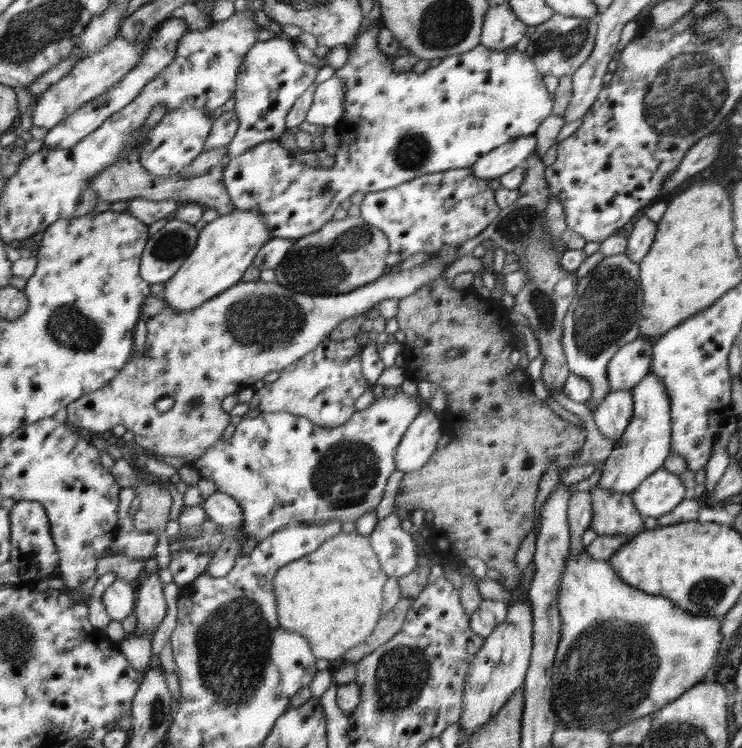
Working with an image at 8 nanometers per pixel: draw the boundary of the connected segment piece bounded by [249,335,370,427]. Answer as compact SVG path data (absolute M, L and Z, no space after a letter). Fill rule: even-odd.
M356 335L338 342L323 340L314 350L279 371L279 377L270 384L255 390L249 408L258 408L262 413L291 412L308 417L321 427L338 427L350 421L355 412L354 402L370 389L365 373L360 366L359 340Z

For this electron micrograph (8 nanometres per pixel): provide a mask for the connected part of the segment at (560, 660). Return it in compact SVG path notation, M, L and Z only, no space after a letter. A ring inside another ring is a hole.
M584 549L580 554L574 556L568 554L566 570L560 580L560 590L558 590L558 610L560 619L562 619L562 638L558 642L556 656L553 664L553 686L551 691L551 701L553 704L552 712L557 716L559 725L570 728L594 728L604 732L614 732L618 728L634 720L642 719L644 716L654 714L660 711L666 704L674 703L674 700L680 699L690 688L696 684L706 681L706 674L714 669L719 669L722 664L722 654L720 654L720 642L722 642L722 620L719 617L712 616L694 616L692 613L678 607L678 604L665 596L651 595L634 588L623 581L620 574L604 560L590 559L590 554Z

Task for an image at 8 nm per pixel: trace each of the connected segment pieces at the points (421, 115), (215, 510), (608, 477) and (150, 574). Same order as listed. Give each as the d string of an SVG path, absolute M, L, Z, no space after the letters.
M379 18L372 25L364 29L364 32L358 35L358 39L354 43L348 45L348 61L346 65L337 68L335 71L336 78L340 78L342 82L342 89L344 92L344 113L339 124L340 145L338 151L334 155L335 162L332 168L322 168L318 165L316 167L306 164L306 160L302 160L302 156L297 151L290 151L283 148L277 141L267 141L266 143L258 144L250 151L234 157L233 159L226 159L224 162L224 184L226 185L227 193L230 195L231 201L238 210L252 210L252 212L260 212L262 218L266 220L266 226L269 226L270 235L274 238L284 238L286 240L298 240L302 236L308 236L314 232L318 232L326 224L330 223L330 218L334 216L336 208L340 206L340 202L344 202L346 198L350 198L354 192L362 190L365 194L370 192L386 191L388 188L401 186L402 183L408 183L409 180L417 179L418 177L435 172L449 171L453 168L470 167L480 156L492 152L494 148L516 140L521 136L528 136L532 132L538 130L538 126L544 122L544 118L550 116L552 110L552 96L546 88L544 82L544 74L537 68L536 62L526 51L505 52L498 51L493 48L482 46L472 48L468 52L446 57L434 67L430 67L422 73L410 71L394 71L393 59L389 57L386 52L382 52L378 47L378 32L384 23Z
M216 491L206 500L202 500L201 505L209 520L220 524L221 531L227 536L234 536L240 530L240 526L244 524L242 507L228 494Z
M650 371L642 382L638 382L633 393L633 419L625 433L615 441L614 448L602 467L602 475L597 482L606 492L630 495L640 487L644 480L664 467L665 460L671 451L671 410L668 394L658 380L658 376Z
M154 549L149 560L144 564L144 572L137 581L138 600L134 606L136 636L154 635L168 612L168 606L162 592L164 584L160 582L158 577L160 569L155 558L156 550Z

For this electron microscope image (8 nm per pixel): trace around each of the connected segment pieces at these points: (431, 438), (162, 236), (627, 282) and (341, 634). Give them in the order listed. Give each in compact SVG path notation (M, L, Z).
M426 408L413 421L397 448L397 470L406 473L424 467L436 452L438 438L440 438L440 422L435 412Z
M180 219L166 222L146 243L140 274L150 285L166 283L192 252L198 234L193 224Z
M627 256L604 257L600 264L580 281L569 313L565 316L564 334L561 344L568 358L569 370L576 376L590 380L593 394L590 402L600 404L612 391L608 379L608 368L613 357L626 345L633 343L640 334L640 306L643 291L638 278L639 264Z
M341 531L340 534L332 536L330 540L326 540L320 547L316 548L310 555L298 560L298 564L290 564L290 568L282 568L282 572L278 572L278 580L274 580L274 592L278 592L278 620L282 620L282 629L290 630L290 632L302 632L302 636L306 636L306 640L310 640L313 645L314 656L324 658L330 662L342 657L346 652L358 644L364 643L370 635L373 634L376 622L380 622L380 612L382 612L382 586L385 586L388 574L382 570L378 561L377 553L372 552L372 541L369 536L362 536L355 531L350 533Z

